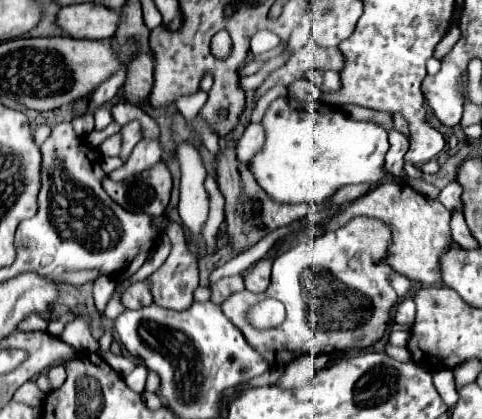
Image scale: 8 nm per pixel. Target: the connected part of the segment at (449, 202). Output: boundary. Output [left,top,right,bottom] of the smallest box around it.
[439,182,463,210]

